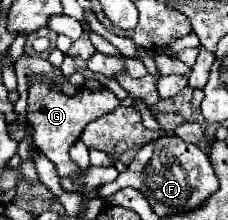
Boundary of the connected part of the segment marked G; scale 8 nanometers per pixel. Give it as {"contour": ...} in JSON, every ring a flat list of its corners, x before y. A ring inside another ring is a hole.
{"contour":[[41,78,41,80,35,80,29,84,27,120,35,128,35,132,33,132,35,148,41,150,57,166,61,176,73,176,79,172,79,164,71,160,69,148,79,140,83,128,91,120,113,112,117,106,121,106,121,100,117,100,117,96,105,88,97,90,97,92,81,88,81,92,77,92,75,96,65,96,63,92,51,90,51,86,53,86,53,82,49,78]]}

